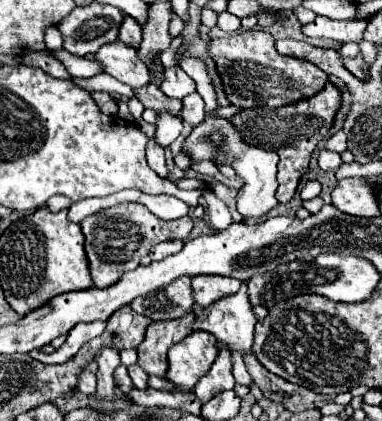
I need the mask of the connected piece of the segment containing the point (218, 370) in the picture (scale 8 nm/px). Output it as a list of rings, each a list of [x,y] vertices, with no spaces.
[[[220,346],[220,354],[216,358],[216,362],[212,364],[212,368],[208,370],[208,374],[204,374],[198,384],[194,386],[194,394],[198,396],[198,400],[202,404],[206,404],[210,398],[214,398],[218,392],[224,390],[232,390],[234,388],[234,376],[232,376],[232,360],[230,360],[230,352],[228,346]]]

